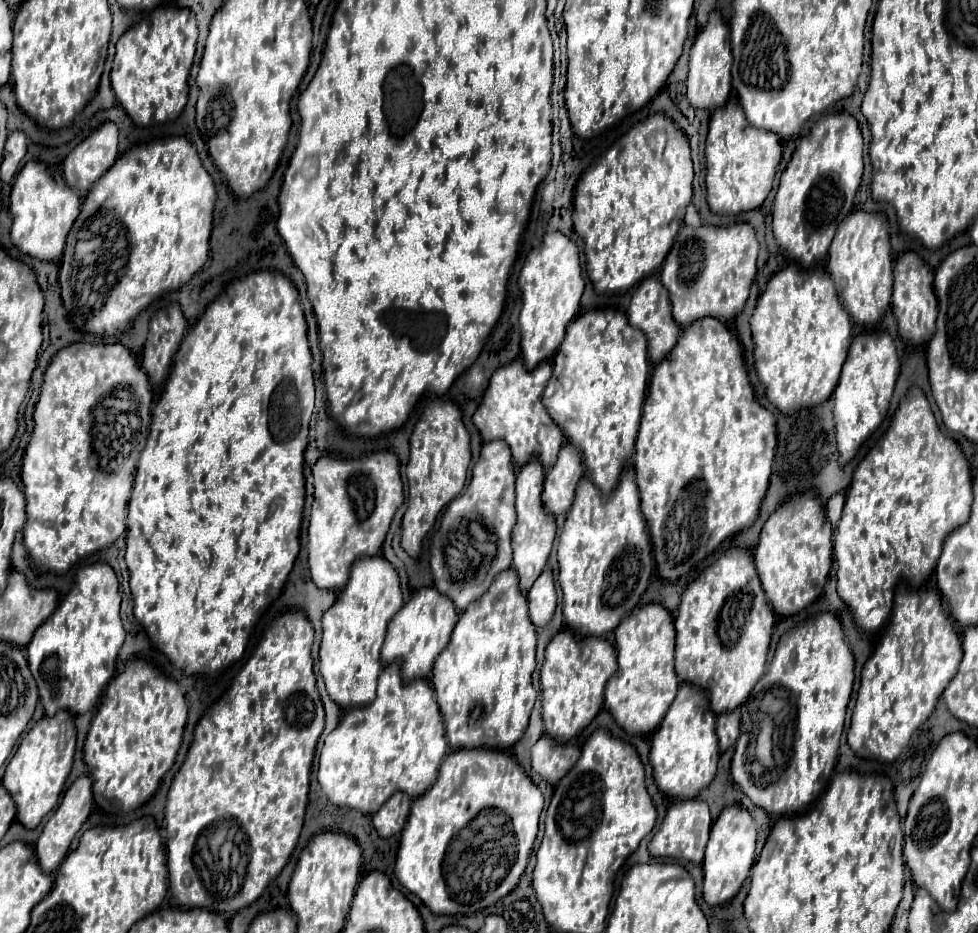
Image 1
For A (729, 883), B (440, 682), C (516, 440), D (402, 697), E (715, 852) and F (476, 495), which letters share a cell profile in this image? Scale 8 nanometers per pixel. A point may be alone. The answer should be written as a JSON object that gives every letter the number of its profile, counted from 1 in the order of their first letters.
{"A":1,"B":2,"C":3,"D":4,"E":1,"F":5}

